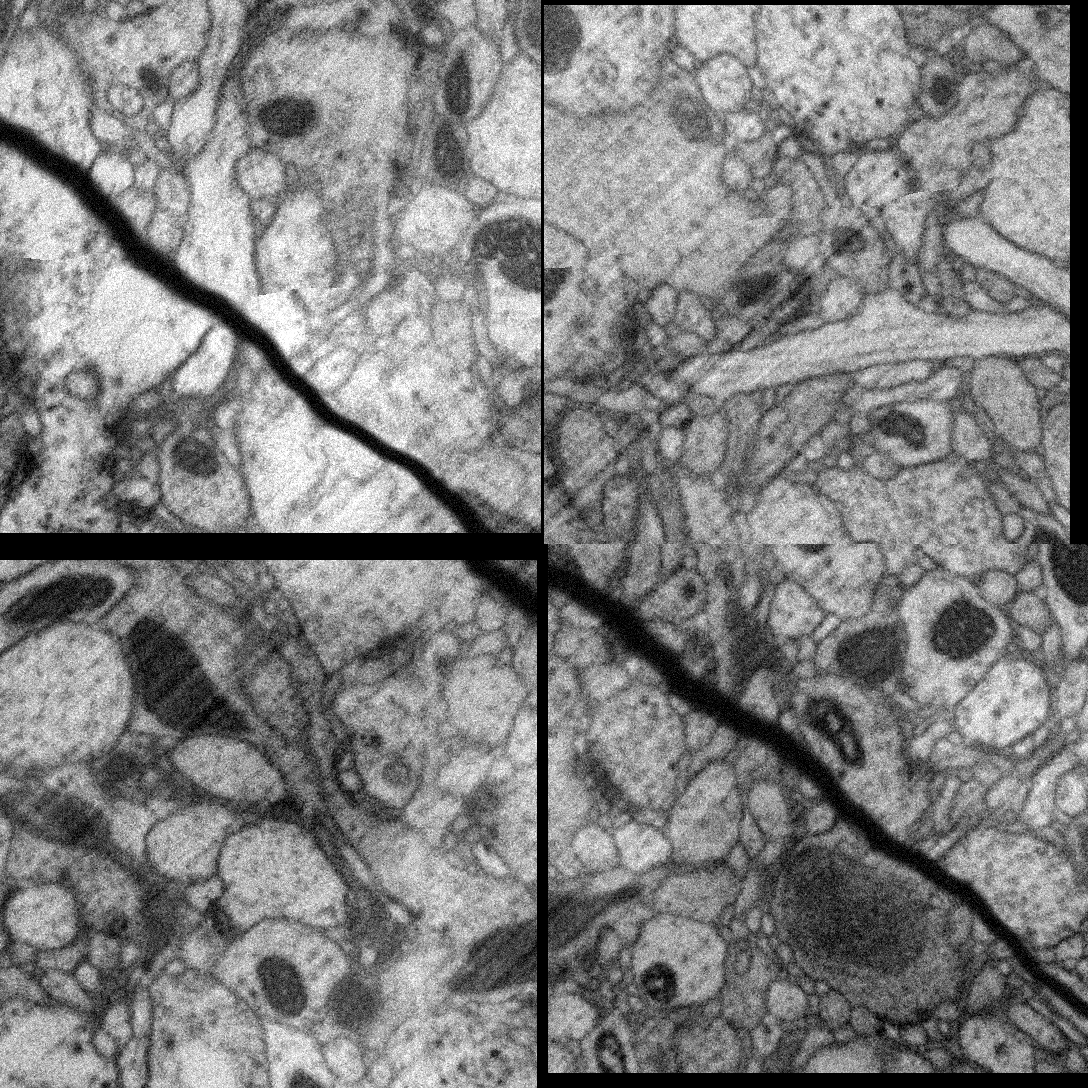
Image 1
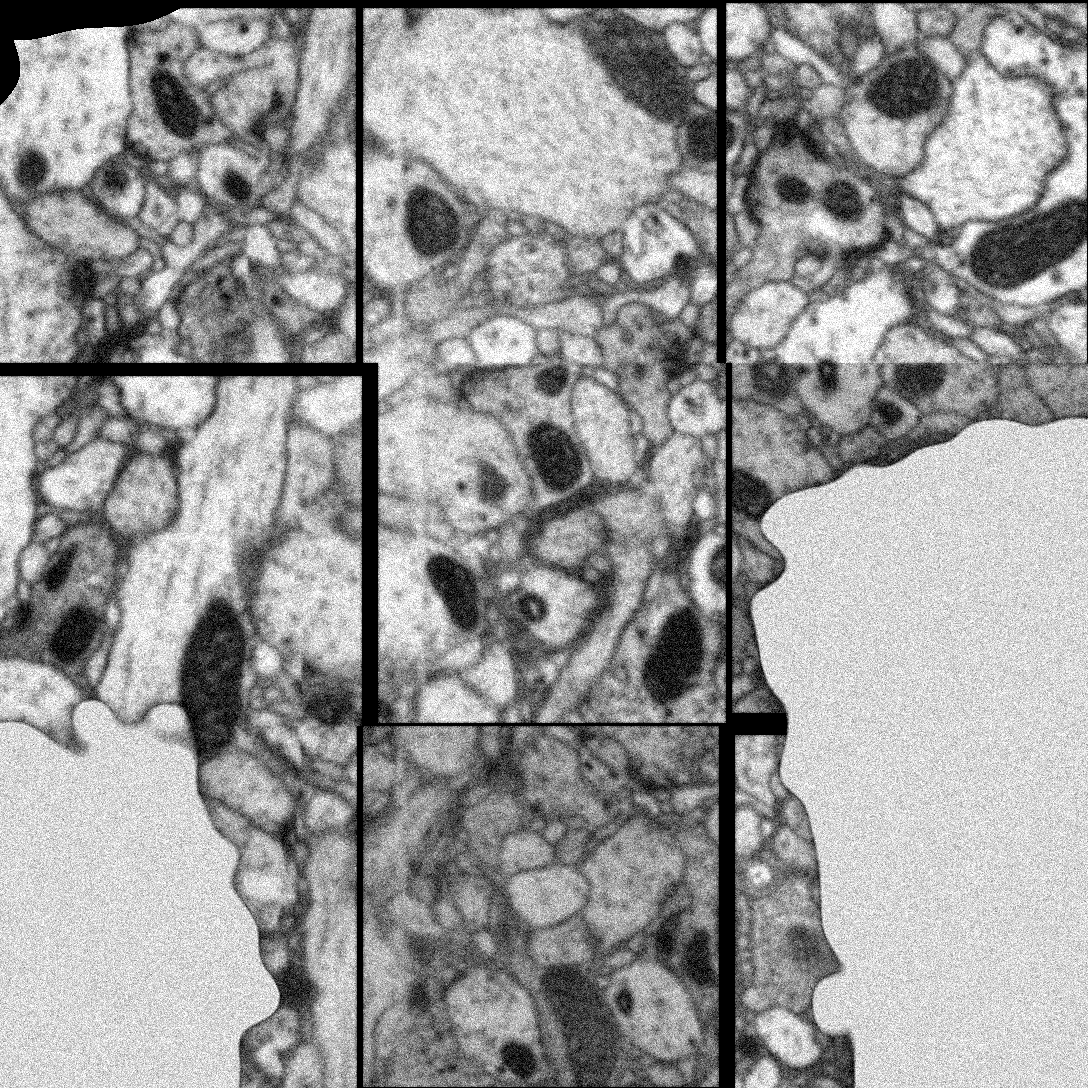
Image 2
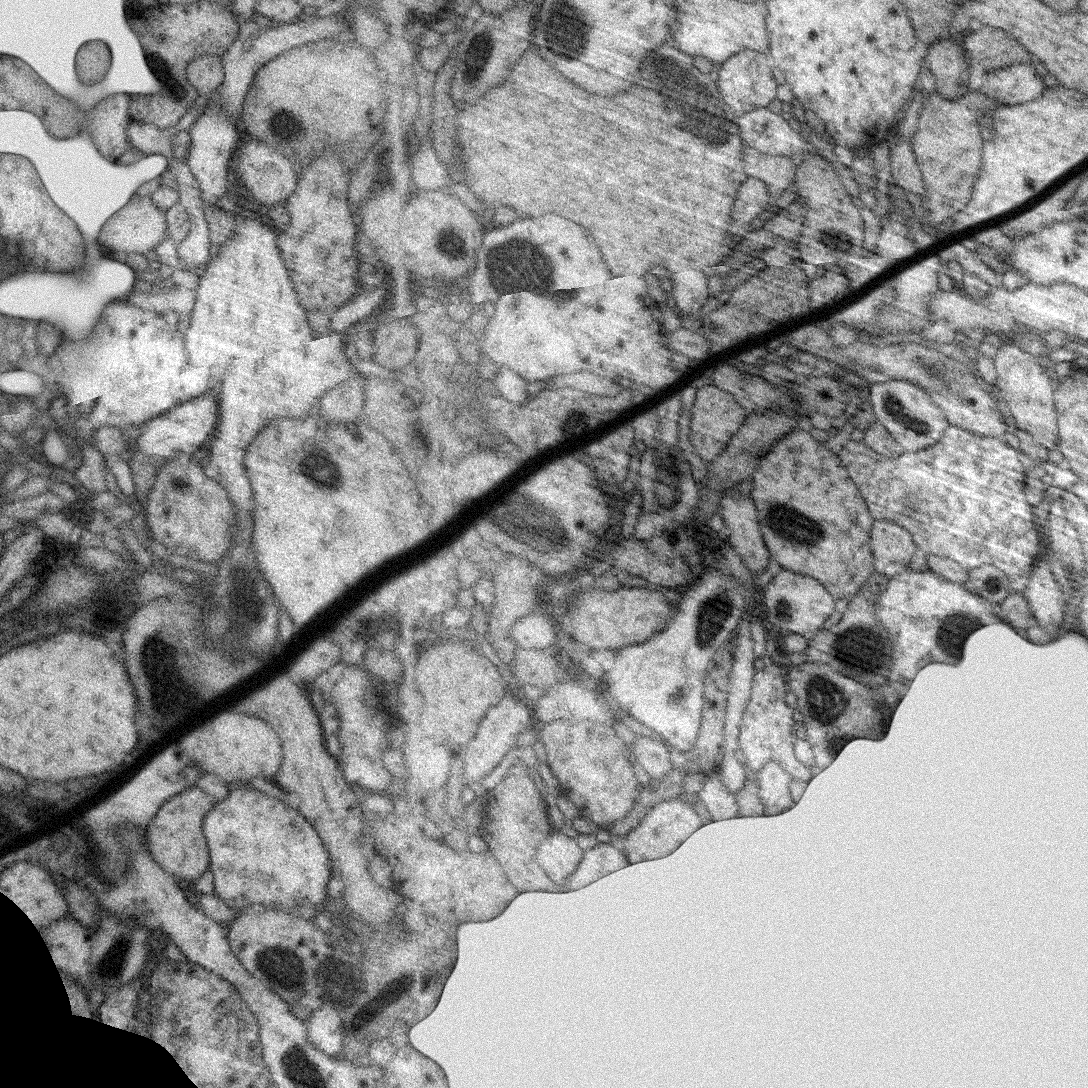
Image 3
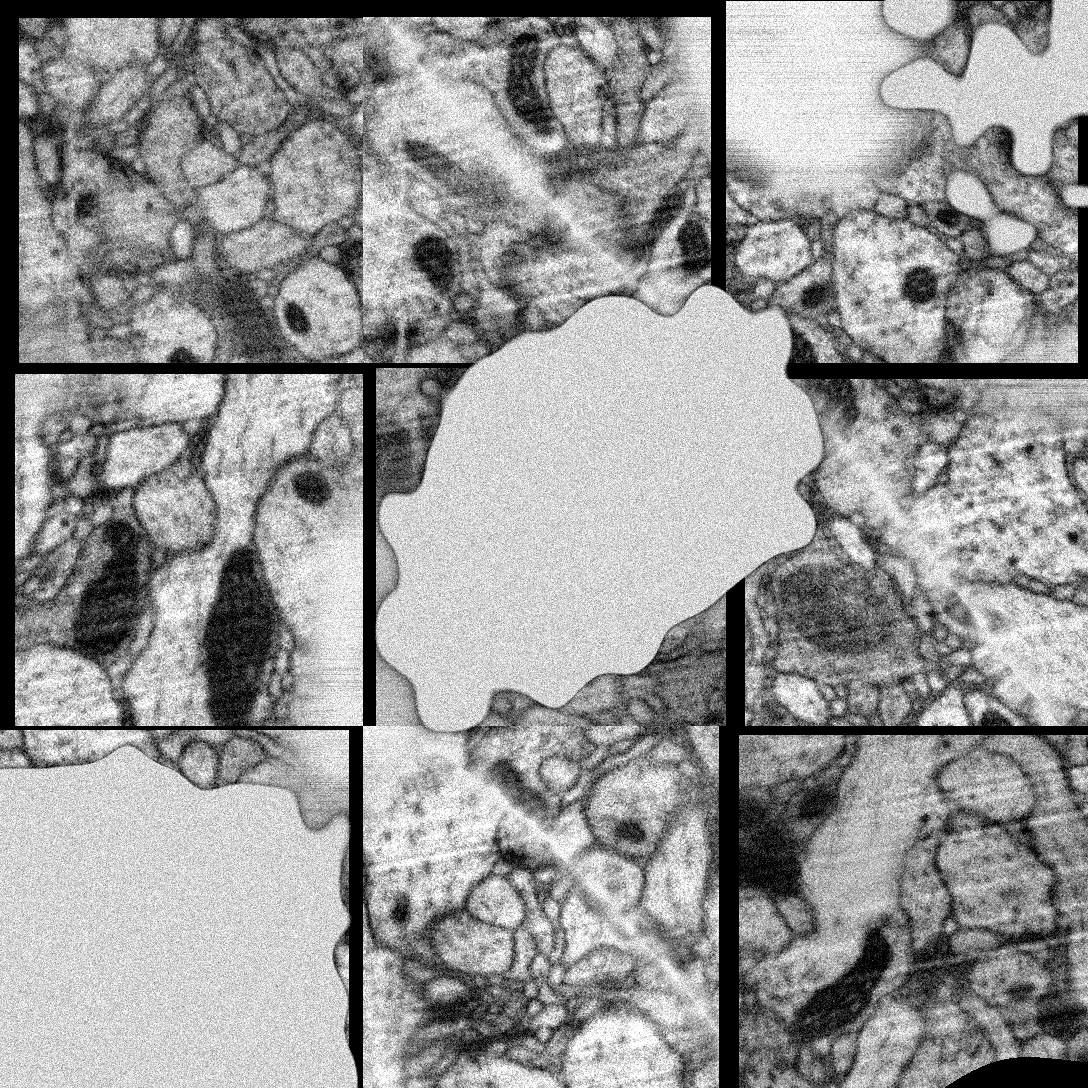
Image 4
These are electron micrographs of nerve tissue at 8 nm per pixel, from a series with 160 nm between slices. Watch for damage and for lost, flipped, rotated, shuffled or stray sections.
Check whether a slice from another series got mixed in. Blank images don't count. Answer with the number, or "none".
none

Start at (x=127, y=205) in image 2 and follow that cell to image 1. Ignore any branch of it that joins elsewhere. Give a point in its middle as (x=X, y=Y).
(x=111, y=174)

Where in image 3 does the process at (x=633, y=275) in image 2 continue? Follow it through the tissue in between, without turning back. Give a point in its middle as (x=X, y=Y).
(x=690, y=286)

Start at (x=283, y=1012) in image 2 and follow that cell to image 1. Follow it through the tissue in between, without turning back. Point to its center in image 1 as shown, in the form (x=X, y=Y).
(x=343, y=1056)

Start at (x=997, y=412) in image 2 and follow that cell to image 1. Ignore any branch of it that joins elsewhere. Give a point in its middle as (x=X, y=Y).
(x=998, y=385)

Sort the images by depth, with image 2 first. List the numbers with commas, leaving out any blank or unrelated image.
2, 4, 3, 1

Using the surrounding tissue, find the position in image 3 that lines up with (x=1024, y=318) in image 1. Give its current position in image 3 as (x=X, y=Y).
(x=1039, y=295)

